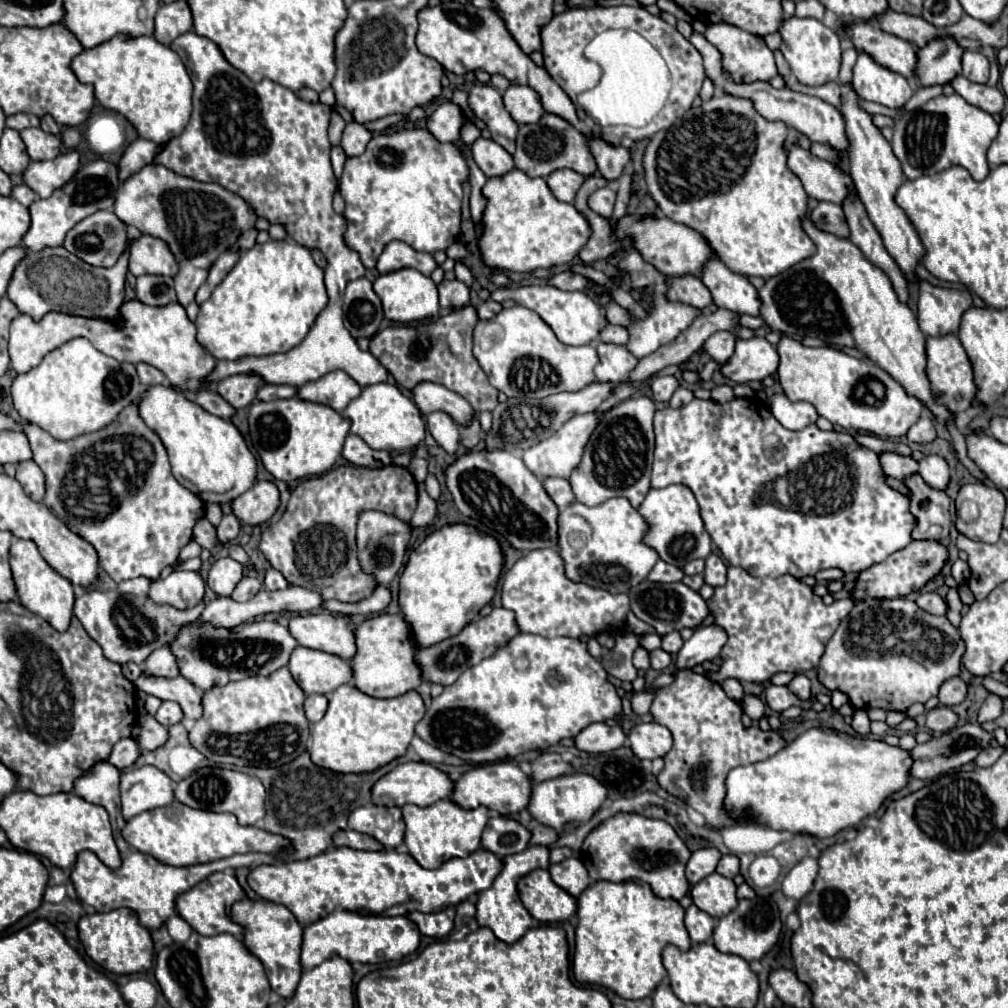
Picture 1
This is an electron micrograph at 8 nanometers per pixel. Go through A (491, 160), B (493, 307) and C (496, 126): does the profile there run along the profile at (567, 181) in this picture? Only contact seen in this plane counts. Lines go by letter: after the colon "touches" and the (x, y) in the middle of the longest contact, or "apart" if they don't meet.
A: apart
B: apart
C: apart

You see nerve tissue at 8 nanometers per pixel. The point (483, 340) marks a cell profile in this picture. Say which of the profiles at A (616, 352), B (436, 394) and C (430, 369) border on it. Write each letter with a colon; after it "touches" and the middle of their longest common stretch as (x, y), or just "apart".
A: touches (597, 363)
B: apart
C: touches (478, 361)

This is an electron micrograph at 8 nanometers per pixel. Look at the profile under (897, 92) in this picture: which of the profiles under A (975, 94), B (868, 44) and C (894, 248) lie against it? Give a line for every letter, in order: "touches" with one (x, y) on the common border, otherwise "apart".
A: apart
B: touches (885, 66)
C: touches (856, 90)

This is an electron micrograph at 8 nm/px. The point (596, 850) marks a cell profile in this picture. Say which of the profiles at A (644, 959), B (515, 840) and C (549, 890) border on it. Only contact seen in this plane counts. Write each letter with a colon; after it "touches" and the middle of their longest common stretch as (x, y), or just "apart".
A: touches (638, 881)
B: apart
C: apart

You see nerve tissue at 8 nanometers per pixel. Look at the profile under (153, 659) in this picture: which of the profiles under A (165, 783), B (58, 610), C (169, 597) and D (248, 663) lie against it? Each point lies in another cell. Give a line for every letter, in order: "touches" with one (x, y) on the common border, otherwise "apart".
A: apart
B: apart
C: apart
D: touches (174, 659)

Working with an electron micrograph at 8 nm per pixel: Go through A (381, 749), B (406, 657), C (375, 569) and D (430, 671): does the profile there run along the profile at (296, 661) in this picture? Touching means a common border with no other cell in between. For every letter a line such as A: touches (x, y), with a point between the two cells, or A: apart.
A: touches (338, 686)
B: touches (351, 670)
C: apart
D: apart

